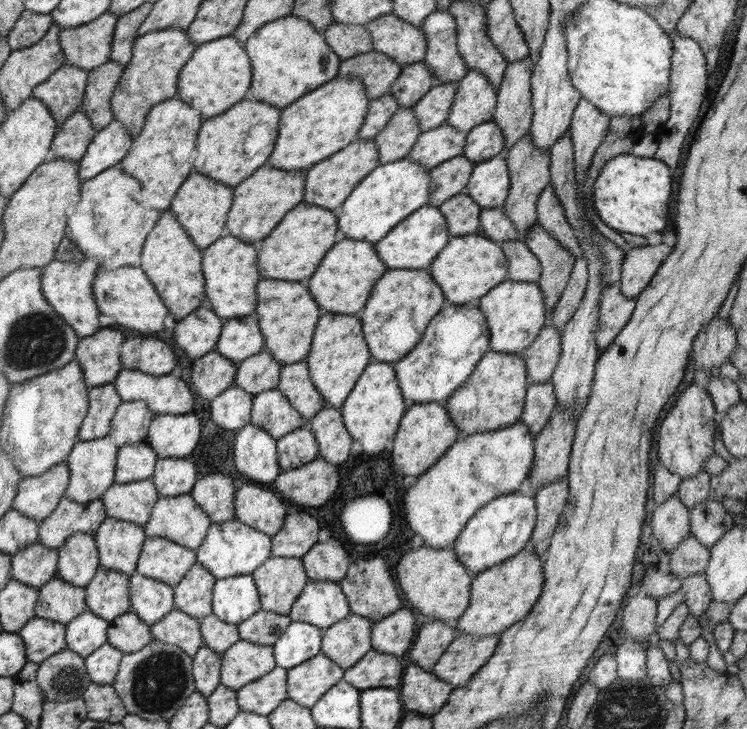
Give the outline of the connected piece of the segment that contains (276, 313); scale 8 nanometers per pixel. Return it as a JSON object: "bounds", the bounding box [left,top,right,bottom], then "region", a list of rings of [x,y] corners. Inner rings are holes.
{"bounds":[254,278,323,365],"region":[[[260,278],[256,285],[258,295],[254,315],[264,337],[264,350],[267,350],[276,362],[287,365],[304,361],[310,352],[311,342],[317,322],[323,311],[310,294],[309,288],[303,282],[290,282],[289,280],[276,280],[272,278]]]}

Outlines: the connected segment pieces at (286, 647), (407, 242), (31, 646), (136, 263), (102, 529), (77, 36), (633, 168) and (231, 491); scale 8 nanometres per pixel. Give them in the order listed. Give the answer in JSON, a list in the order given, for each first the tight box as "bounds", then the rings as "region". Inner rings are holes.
[{"bounds":[273,621,323,670],"region":[[[292,621],[273,644],[276,666],[288,670],[320,653],[323,630],[310,623]]]},{"bounds":[373,204,450,270],"region":[[[426,204],[401,220],[387,236],[377,243],[373,243],[373,247],[388,269],[420,270],[432,264],[434,257],[438,256],[450,238],[447,219],[440,212],[439,207]]]},{"bounds":[19,617,66,664],"region":[[[34,617],[19,630],[22,637],[26,660],[40,664],[49,656],[66,649],[66,624],[53,620]]]},{"bounds":[66,167,161,270],"region":[[[114,167],[107,168],[94,178],[90,178],[81,184],[77,209],[72,210],[71,217],[66,221],[67,238],[78,245],[85,258],[94,258],[102,269],[114,270],[122,267],[140,267],[143,244],[161,217],[160,211],[156,212],[156,209],[152,210],[152,208],[138,206],[133,198],[140,189],[141,186],[135,178]]]},{"bounds":[93,517,146,575],"region":[[[107,517],[93,534],[100,567],[131,575],[146,538],[143,527]]]},{"bounds":[61,12,120,70],"region":[[[106,12],[89,24],[62,29],[61,46],[65,64],[92,70],[109,61],[112,38],[120,15]]]},{"bounds":[588,154,672,237],"region":[[[628,154],[614,156],[603,164],[588,195],[591,210],[618,233],[646,237],[660,233],[668,222],[668,200],[672,192],[671,170],[654,157]]]},{"bounds":[190,474,236,523],"region":[[[224,474],[206,476],[194,484],[190,493],[198,507],[210,517],[212,523],[236,518],[235,489],[230,476],[224,476]]]}]

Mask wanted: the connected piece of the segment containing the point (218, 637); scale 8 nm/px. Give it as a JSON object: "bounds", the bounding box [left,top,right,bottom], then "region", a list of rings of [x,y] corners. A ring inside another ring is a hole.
{"bounds":[198,614,241,653],"region":[[[214,614],[202,617],[198,621],[203,645],[216,652],[223,653],[241,639],[237,624],[222,622]]]}

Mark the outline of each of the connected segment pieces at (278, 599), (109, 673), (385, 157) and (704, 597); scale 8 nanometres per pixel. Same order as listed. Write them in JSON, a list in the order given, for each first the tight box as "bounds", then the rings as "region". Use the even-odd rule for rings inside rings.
[{"bounds":[251,557,309,614],"region":[[[270,557],[251,574],[258,588],[261,609],[289,614],[292,605],[309,582],[301,558]]]},{"bounds":[85,642,123,685],"region":[[[107,642],[85,658],[89,679],[94,684],[112,685],[118,672],[123,652]]]},{"bounds":[373,107,420,164],"region":[[[400,107],[373,138],[378,149],[379,164],[405,158],[420,134],[419,122],[413,109]]]},{"bounds":[680,574,713,618],"region":[[[694,574],[681,580],[680,592],[683,593],[683,602],[689,608],[689,614],[699,618],[704,615],[708,605],[713,601],[710,586],[706,582],[705,574]]]}]

